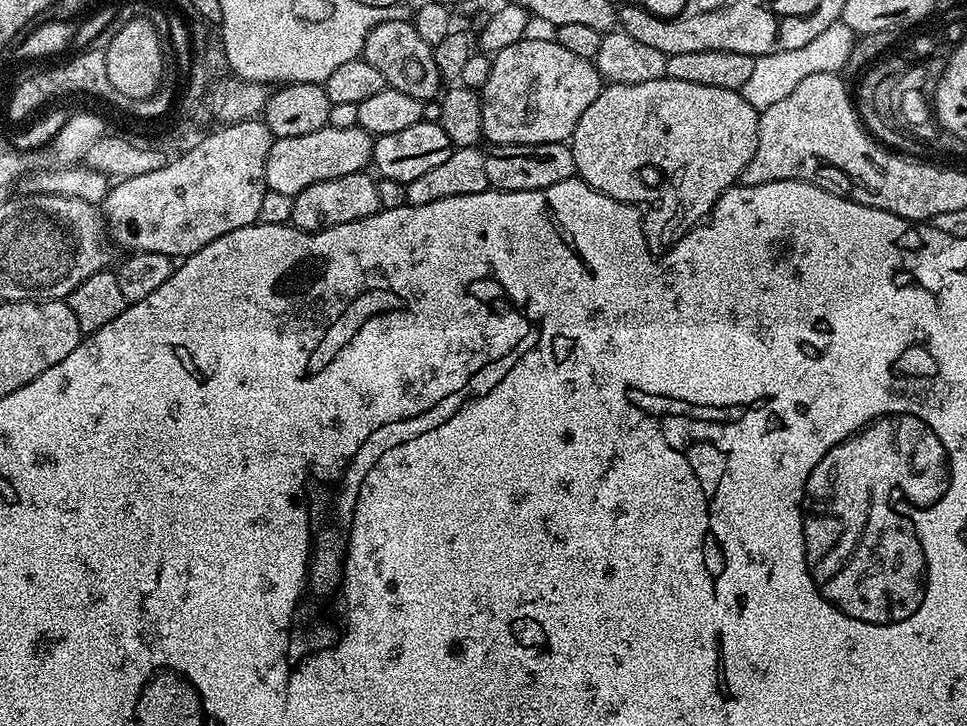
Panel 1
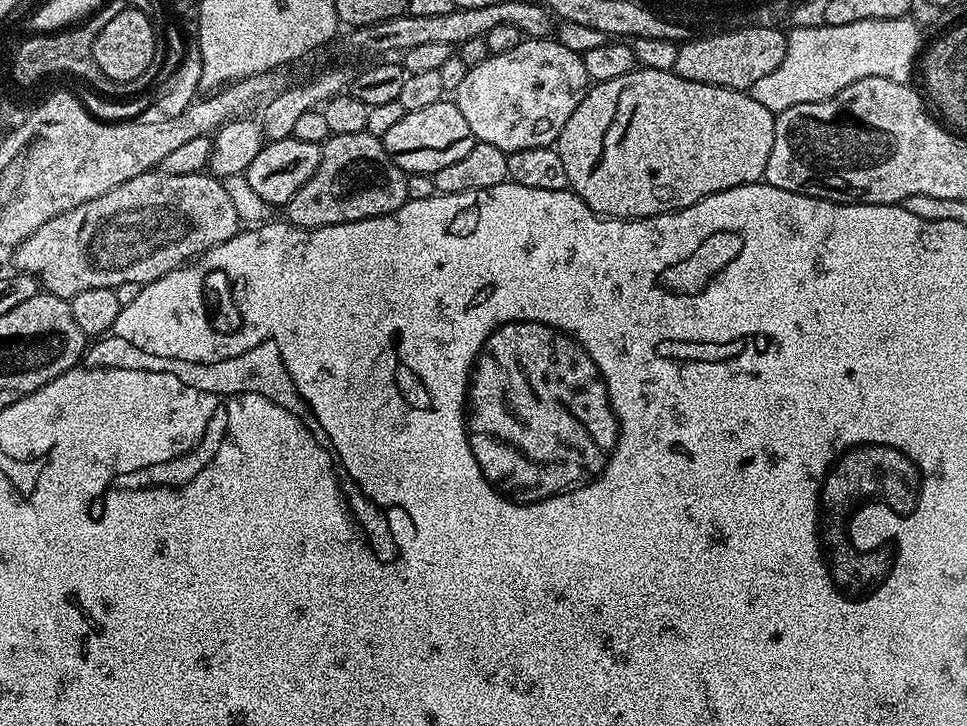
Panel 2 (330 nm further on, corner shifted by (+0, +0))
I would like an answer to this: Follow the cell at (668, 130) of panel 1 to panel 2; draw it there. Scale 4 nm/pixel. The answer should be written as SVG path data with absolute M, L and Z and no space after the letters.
M637 67L635 72L622 74L622 78L610 78L610 82L601 84L593 83L582 98L582 102L578 102L578 110L574 110L574 114L570 114L570 118L566 121L566 126L562 126L562 134L556 139L554 147L558 158L562 158L562 167L566 169L568 188L580 196L593 212L605 218L643 218L677 212L686 206L694 206L694 202L710 194L763 181L766 162L770 162L770 150L774 150L775 129L774 113L766 110L766 106L754 102L754 98L748 92L735 92L722 86L690 82L686 78L677 76L673 71Z

